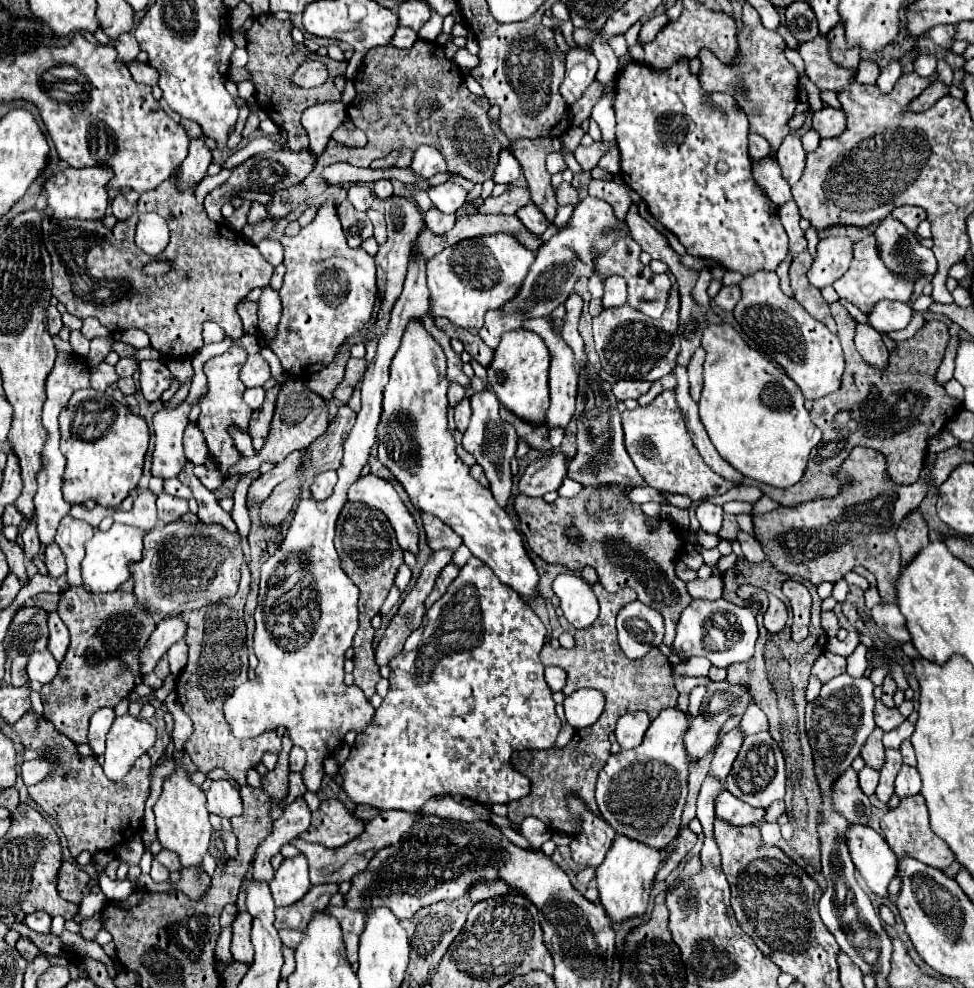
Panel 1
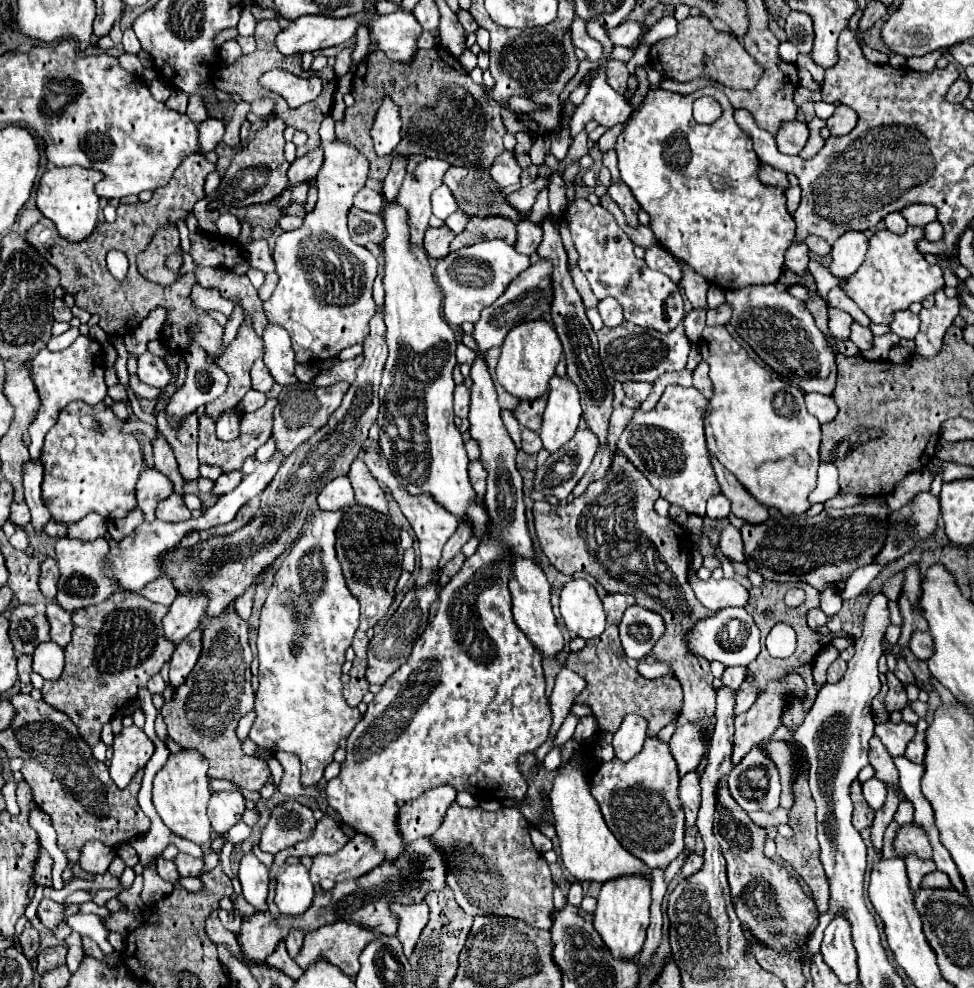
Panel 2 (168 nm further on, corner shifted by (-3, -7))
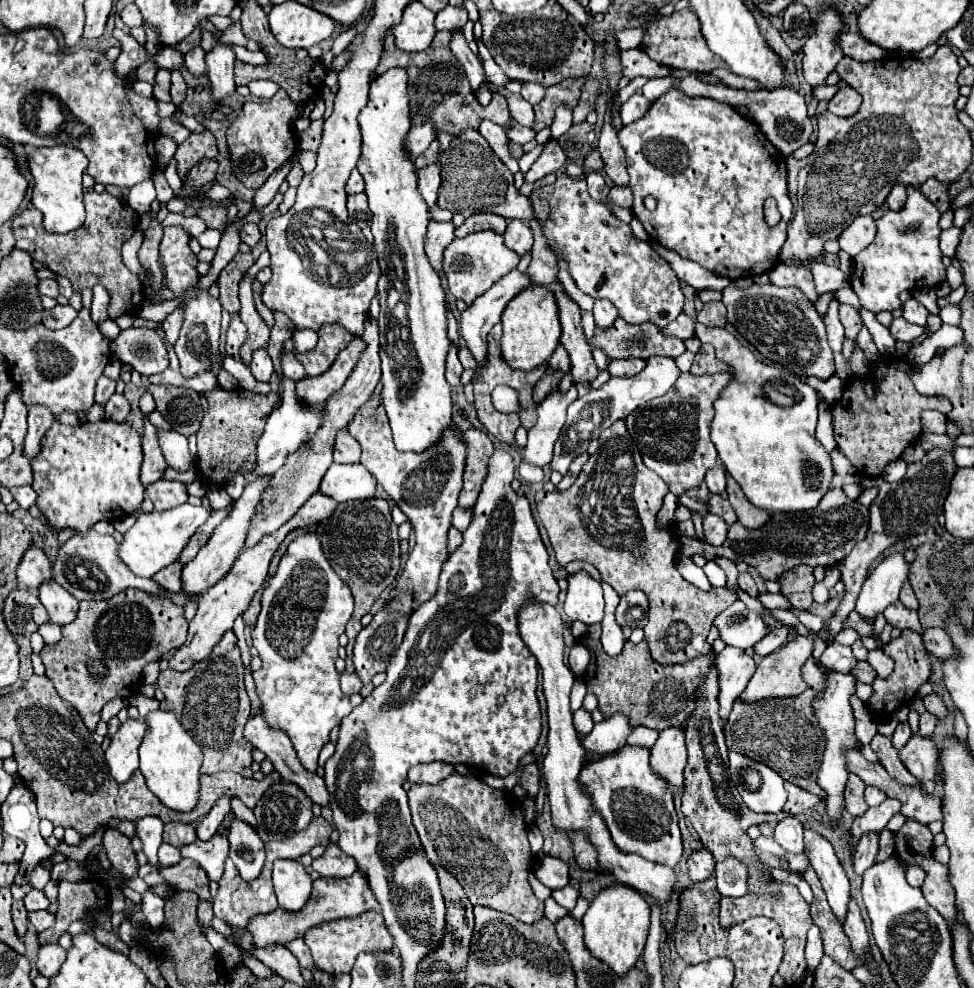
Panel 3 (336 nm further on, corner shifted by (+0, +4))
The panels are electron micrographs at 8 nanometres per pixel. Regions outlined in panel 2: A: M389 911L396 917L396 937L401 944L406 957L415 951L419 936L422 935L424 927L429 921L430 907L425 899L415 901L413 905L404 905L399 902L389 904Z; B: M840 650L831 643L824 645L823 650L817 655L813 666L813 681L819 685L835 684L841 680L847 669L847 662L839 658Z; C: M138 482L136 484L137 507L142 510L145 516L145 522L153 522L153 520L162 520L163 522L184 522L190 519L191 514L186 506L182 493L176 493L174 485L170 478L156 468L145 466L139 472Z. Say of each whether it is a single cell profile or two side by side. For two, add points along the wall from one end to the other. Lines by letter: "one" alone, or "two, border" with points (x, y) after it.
A: one
B: two, border (838, 658), (825, 672), (824, 679), (827, 683)
C: two, border (175, 491), (155, 507), (155, 518)

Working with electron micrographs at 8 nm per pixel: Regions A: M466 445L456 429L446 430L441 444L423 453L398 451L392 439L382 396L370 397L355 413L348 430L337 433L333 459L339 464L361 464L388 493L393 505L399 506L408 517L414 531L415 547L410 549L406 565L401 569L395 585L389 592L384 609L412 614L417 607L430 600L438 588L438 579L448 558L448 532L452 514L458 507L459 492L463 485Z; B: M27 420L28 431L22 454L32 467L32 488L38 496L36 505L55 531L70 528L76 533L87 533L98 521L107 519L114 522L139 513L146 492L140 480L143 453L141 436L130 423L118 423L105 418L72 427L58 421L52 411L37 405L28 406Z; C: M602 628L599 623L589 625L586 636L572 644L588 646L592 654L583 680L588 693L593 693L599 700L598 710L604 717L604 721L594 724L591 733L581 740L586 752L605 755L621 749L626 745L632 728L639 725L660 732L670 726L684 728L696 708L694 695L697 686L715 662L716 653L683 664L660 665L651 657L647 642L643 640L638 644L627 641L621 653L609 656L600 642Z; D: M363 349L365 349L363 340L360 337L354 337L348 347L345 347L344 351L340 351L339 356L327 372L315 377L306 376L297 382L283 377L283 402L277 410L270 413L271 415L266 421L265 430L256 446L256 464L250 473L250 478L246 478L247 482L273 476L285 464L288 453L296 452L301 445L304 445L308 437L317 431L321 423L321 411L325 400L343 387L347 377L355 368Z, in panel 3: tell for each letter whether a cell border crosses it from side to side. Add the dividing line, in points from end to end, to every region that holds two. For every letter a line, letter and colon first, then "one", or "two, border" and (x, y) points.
A: two, border (348, 430), (360, 447), (360, 463)
B: two, border (55, 417), (41, 437), (37, 454), (30, 461)
C: two, border (604, 719), (615, 711), (622, 711), (628, 717), (632, 727)
D: two, border (295, 382), (295, 395), (304, 405), (307, 407), (321, 406)

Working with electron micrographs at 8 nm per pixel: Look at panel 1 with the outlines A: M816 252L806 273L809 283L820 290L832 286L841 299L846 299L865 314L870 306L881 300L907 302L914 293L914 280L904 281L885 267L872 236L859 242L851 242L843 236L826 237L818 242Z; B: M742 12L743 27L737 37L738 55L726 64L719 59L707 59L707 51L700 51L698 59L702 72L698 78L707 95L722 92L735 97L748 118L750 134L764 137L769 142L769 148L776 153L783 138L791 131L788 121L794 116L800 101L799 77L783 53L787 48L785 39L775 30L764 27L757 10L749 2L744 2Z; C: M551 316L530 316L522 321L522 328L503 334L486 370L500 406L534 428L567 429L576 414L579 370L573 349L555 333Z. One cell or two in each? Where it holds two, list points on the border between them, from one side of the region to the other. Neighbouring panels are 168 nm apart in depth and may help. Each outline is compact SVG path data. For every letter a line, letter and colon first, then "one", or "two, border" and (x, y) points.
A: two, border (854, 242), (848, 268), (832, 286)
B: one
C: two, border (521, 328), (534, 332), (548, 351), (549, 405), (545, 413), (546, 425)

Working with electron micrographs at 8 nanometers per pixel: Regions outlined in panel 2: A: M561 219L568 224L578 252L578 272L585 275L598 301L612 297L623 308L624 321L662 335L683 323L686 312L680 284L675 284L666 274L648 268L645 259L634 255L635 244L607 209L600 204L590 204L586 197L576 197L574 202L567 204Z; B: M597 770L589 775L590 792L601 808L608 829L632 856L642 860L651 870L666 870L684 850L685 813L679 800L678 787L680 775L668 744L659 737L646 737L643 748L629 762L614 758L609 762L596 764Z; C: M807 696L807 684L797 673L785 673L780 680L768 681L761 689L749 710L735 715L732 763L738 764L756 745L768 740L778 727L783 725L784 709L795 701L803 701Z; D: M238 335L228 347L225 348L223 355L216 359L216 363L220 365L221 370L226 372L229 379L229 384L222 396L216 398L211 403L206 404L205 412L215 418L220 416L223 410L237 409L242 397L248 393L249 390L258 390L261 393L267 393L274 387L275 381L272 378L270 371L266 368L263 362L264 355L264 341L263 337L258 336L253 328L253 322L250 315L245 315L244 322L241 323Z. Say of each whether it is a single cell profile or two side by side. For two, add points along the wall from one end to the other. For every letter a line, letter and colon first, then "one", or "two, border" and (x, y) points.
A: one
B: one
C: one
D: two, border (262, 359), (257, 359), (250, 367), (249, 374), (252, 388)

